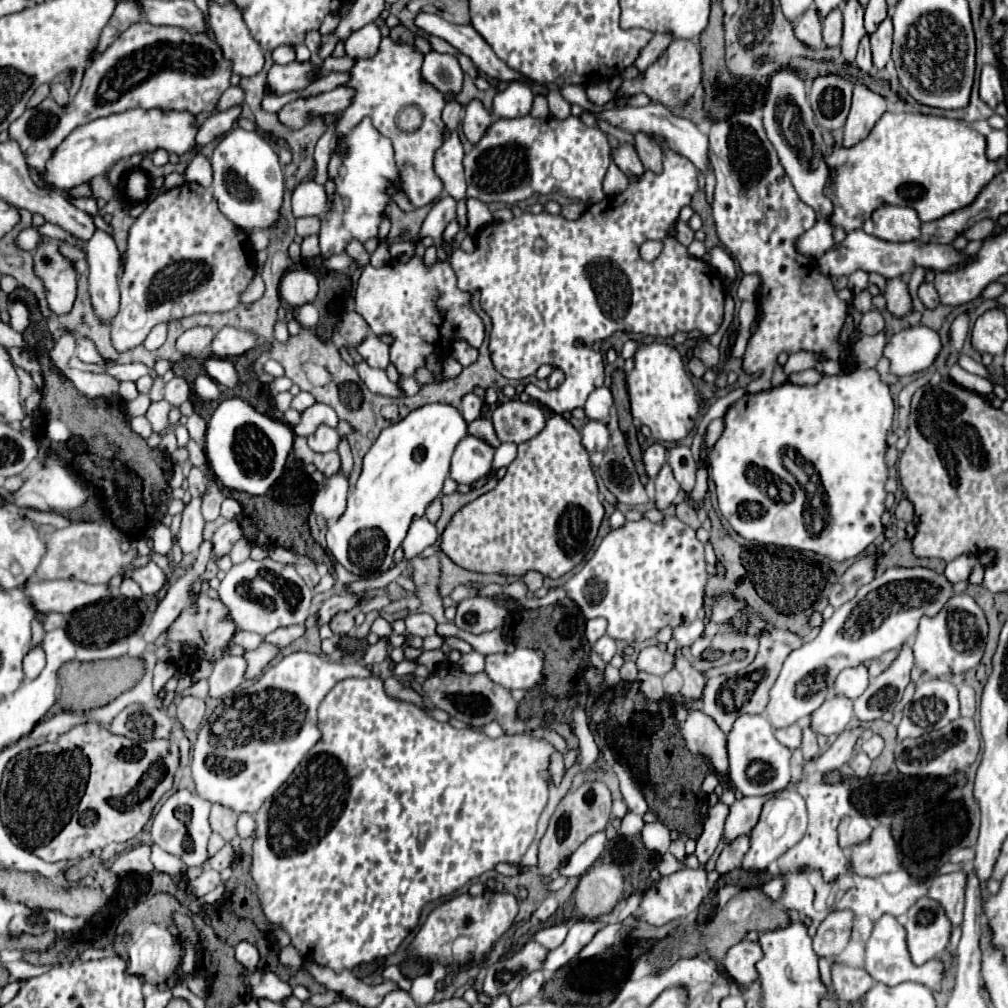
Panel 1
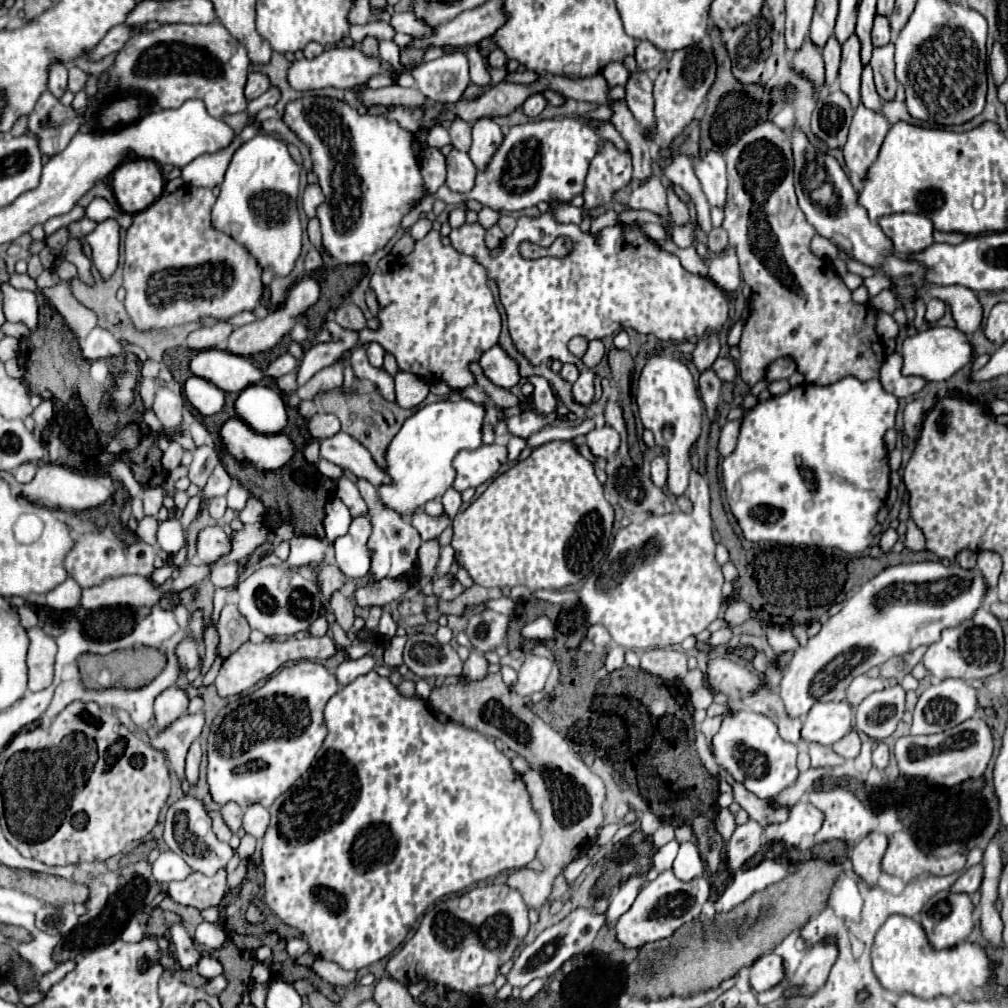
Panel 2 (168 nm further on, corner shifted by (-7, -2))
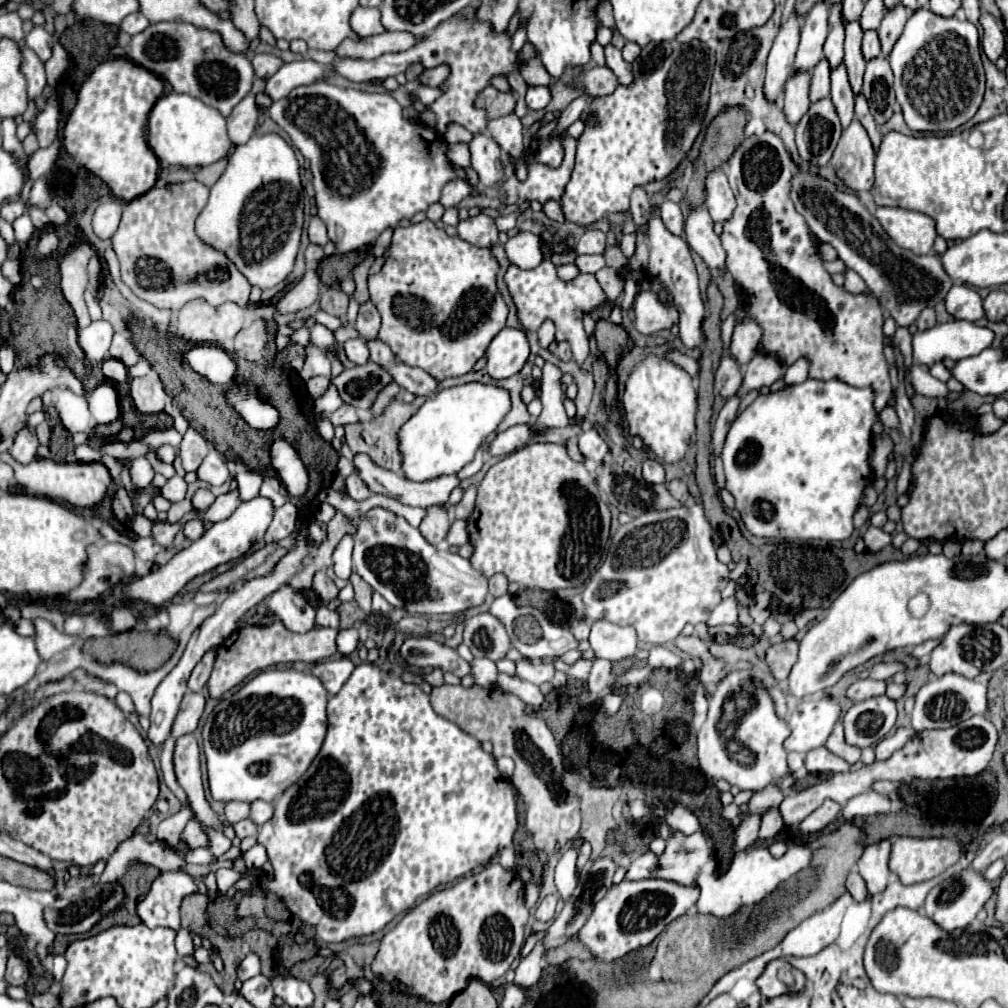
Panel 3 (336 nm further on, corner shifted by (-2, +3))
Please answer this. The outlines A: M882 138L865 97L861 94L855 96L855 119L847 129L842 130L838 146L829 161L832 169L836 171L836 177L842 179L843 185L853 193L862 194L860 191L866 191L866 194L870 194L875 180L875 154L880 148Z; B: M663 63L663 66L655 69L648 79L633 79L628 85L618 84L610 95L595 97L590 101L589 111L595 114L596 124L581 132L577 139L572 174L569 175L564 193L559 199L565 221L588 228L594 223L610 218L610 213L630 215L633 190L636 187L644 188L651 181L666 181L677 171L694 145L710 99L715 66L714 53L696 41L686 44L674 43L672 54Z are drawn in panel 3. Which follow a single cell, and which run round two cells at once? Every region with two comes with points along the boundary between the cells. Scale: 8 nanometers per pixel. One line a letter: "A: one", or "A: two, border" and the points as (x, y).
A: two, border (855, 117), (865, 130), (871, 142), (871, 147), (876, 152)
B: one

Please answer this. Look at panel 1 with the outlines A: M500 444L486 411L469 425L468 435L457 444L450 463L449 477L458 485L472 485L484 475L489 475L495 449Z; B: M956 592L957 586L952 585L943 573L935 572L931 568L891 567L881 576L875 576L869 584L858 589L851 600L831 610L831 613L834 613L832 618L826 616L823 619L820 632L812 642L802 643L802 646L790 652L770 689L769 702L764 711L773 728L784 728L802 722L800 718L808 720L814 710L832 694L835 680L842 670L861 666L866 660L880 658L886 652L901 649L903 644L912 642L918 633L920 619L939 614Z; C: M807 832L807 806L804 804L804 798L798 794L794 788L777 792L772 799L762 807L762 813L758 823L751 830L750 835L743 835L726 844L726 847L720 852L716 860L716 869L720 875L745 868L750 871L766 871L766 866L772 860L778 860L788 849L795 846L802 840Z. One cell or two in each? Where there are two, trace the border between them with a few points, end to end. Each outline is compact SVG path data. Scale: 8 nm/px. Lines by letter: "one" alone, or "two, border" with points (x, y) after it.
A: two, border (468, 435), (473, 435), (486, 441), (494, 449)
B: one
C: two, border (749, 835), (749, 848), (743, 855), (741, 867)

